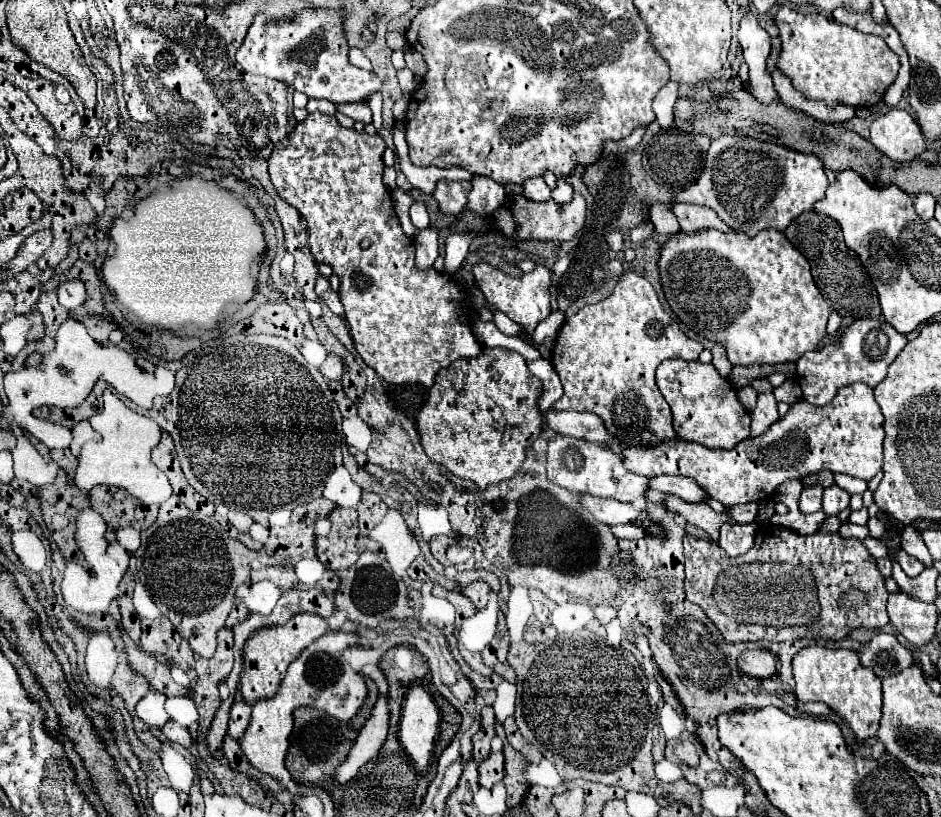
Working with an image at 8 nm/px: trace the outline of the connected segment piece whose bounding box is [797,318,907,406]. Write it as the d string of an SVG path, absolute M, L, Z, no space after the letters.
M859 318L855 320L839 338L831 340L823 348L815 352L805 352L797 360L797 380L803 390L803 400L815 406L825 406L833 400L837 388L849 386L853 382L863 382L867 386L877 386L885 374L889 364L899 356L905 348L907 338L899 334L891 324L875 318Z

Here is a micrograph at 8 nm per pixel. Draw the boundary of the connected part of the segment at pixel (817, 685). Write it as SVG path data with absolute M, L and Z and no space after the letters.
M807 646L793 658L795 694L799 702L823 702L843 716L859 740L871 738L879 730L881 718L881 678L859 662L855 650Z

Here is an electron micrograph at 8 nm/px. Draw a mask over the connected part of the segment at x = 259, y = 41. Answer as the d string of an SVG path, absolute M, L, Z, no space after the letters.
M303 8L291 18L281 20L257 12L235 60L243 70L285 82L309 98L325 98L333 104L367 100L381 88L381 80L373 72L351 66L347 58L349 44L345 36L345 18L347 14L343 10L331 8Z

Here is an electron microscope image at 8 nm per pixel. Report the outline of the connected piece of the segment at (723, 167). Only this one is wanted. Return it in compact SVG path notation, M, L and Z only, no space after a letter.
M721 136L717 140L709 142L709 150L705 152L705 166L701 176L689 184L687 188L679 190L675 194L675 202L689 202L689 204L701 204L717 212L717 216L733 230L747 236L757 236L761 230L775 228L783 232L791 220L801 216L805 210L811 210L817 200L825 194L827 188L827 176L825 166L815 154L803 154L797 150L791 150L781 144L773 142L761 142L747 136Z

